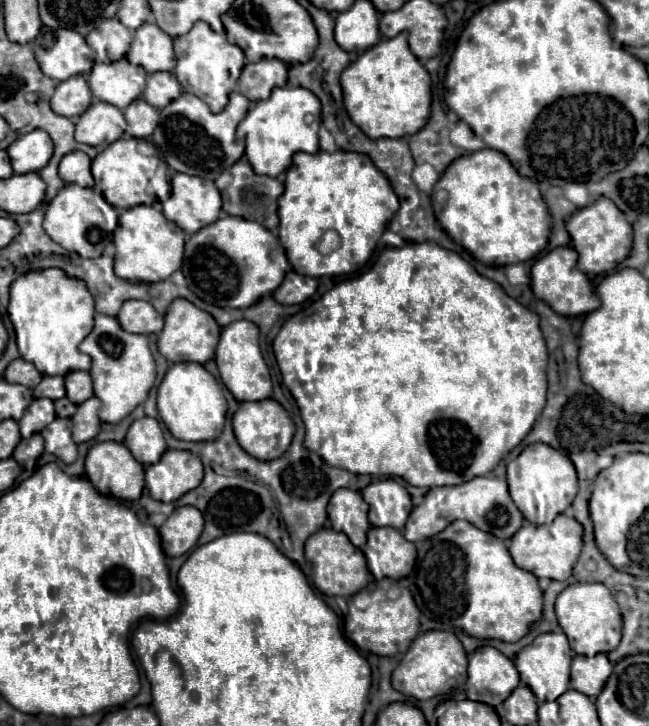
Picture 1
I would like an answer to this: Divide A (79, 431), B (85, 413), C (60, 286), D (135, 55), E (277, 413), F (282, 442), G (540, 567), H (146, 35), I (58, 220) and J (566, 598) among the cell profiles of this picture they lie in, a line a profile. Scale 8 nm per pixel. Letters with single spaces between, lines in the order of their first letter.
A B
C
D H
E F
G
I
J

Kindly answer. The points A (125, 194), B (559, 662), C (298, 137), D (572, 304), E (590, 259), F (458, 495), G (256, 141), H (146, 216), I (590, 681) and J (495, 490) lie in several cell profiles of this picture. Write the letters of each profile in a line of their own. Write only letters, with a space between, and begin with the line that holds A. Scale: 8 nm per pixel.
A
B
C G
D
E
F J
H
I

